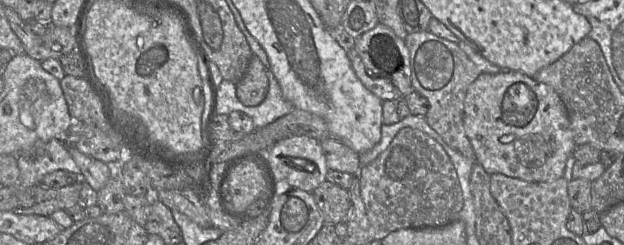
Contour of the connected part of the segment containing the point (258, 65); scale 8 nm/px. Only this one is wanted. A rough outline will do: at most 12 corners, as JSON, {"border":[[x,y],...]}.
{"border":[[253,56],[237,82],[237,97],[258,106],[267,97],[265,66]]}

